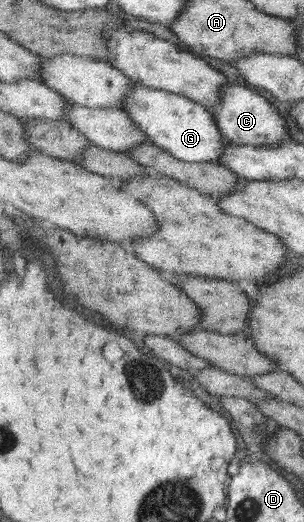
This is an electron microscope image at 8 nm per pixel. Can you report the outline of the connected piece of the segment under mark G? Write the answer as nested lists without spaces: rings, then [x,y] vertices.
[[[135,84],[127,95],[123,110],[130,114],[137,128],[149,136],[149,143],[168,150],[179,160],[219,163],[228,143],[230,146],[229,140],[219,130],[213,110],[183,95]]]

